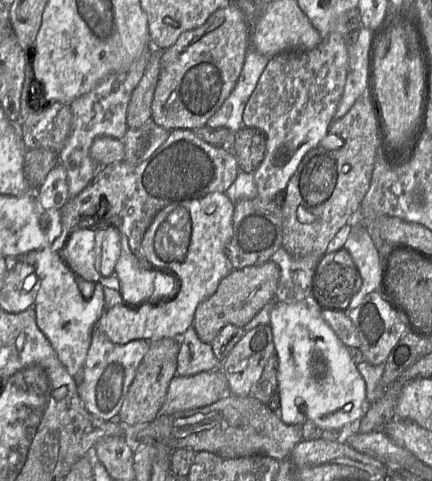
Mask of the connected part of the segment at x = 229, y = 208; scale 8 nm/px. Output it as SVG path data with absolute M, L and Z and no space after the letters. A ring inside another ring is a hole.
M213 192L199 199L173 203L159 211L143 236L141 250L146 262L164 269L175 277L178 282L177 292L169 301L164 300L170 297L158 298L154 305L139 304L136 308L126 307L125 304L116 305L104 311L96 328L100 329L112 343L119 345L134 340L151 342L163 338L179 339L193 326L197 306L213 295L220 281L233 270L226 254L226 246L233 234L233 214L234 203L226 193L222 192Z

